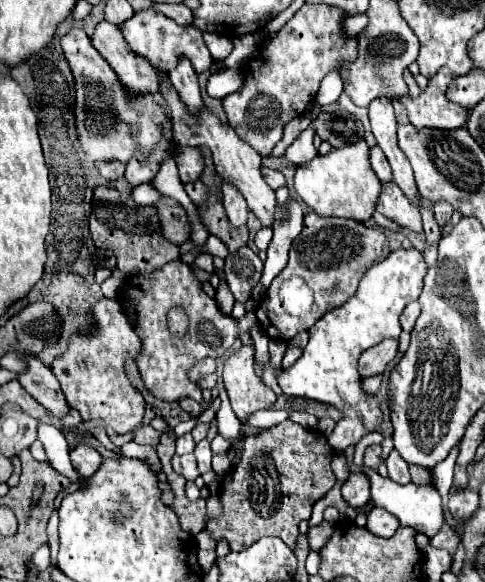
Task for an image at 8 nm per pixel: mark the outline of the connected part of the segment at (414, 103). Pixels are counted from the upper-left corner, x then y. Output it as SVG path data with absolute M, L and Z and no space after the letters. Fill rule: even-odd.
M443 68L429 80L429 86L417 98L411 98L411 96L399 98L405 104L409 122L413 126L453 130L467 122L467 112L459 104L449 102L445 96L451 80L453 80L453 74L447 68Z

